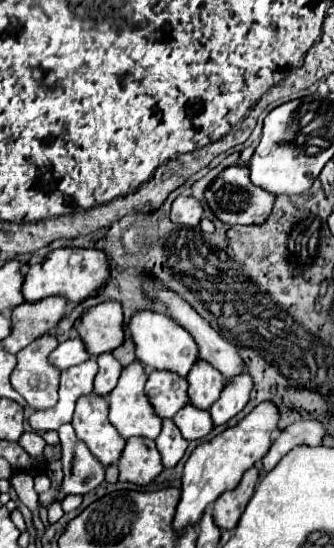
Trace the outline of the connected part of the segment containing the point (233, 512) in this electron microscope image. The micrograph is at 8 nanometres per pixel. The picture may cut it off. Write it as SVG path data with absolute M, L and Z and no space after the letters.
M251 468L243 474L243 478L235 490L225 492L225 494L221 494L221 498L217 498L217 502L213 504L215 526L219 526L223 530L233 530L237 526L247 502L253 496L257 480L259 480L259 470Z

